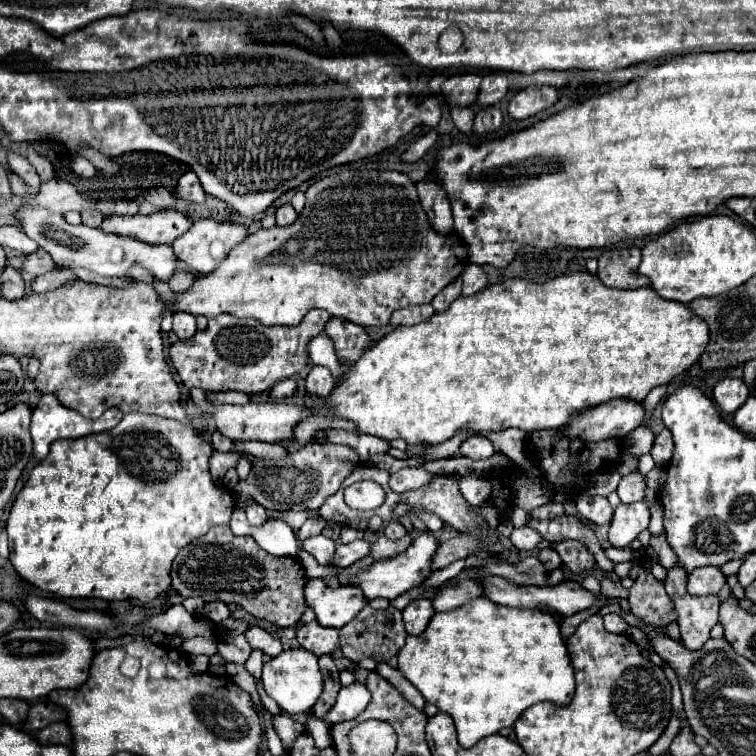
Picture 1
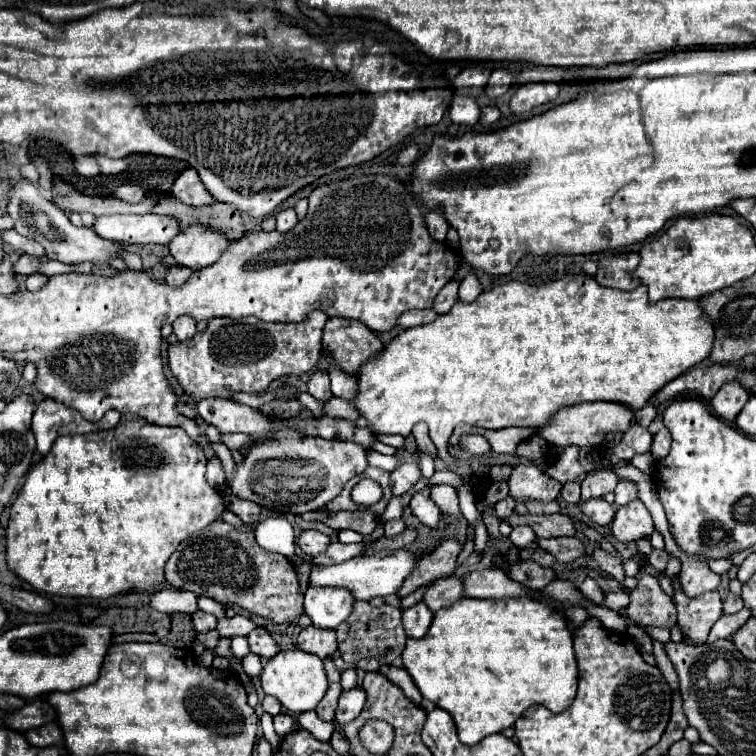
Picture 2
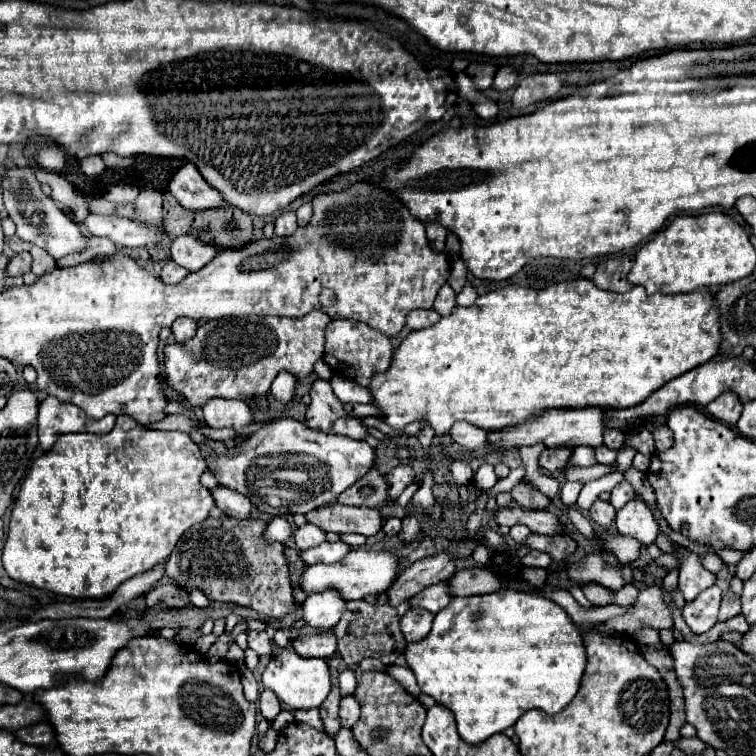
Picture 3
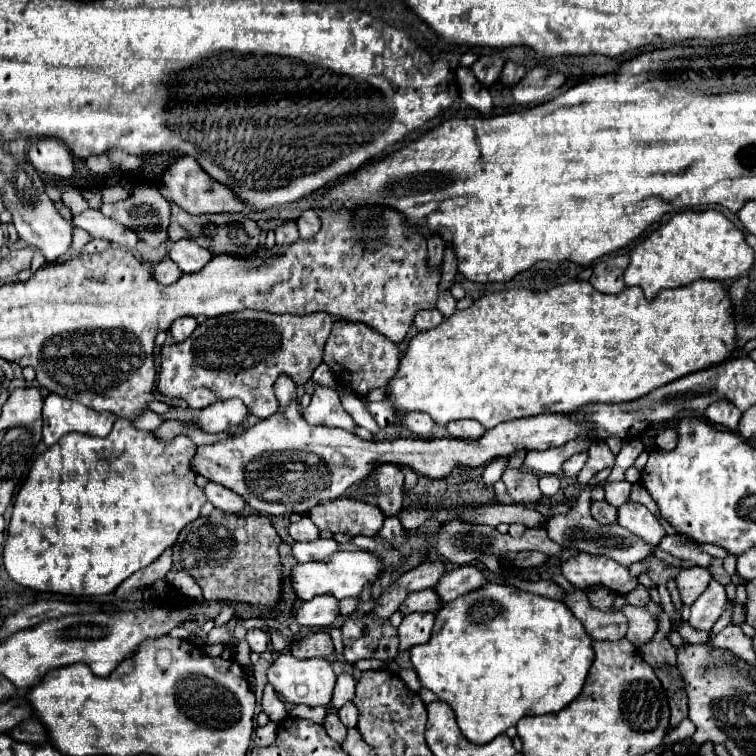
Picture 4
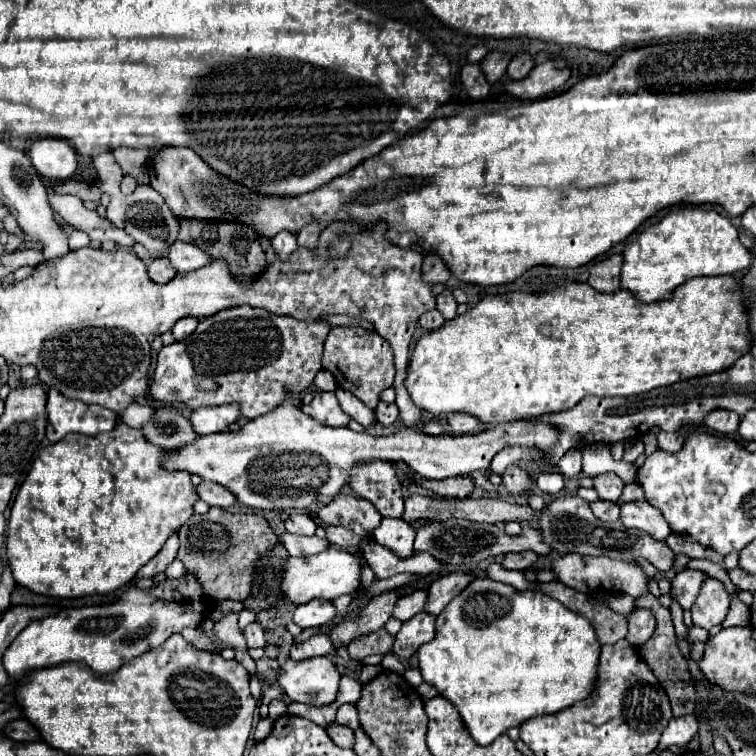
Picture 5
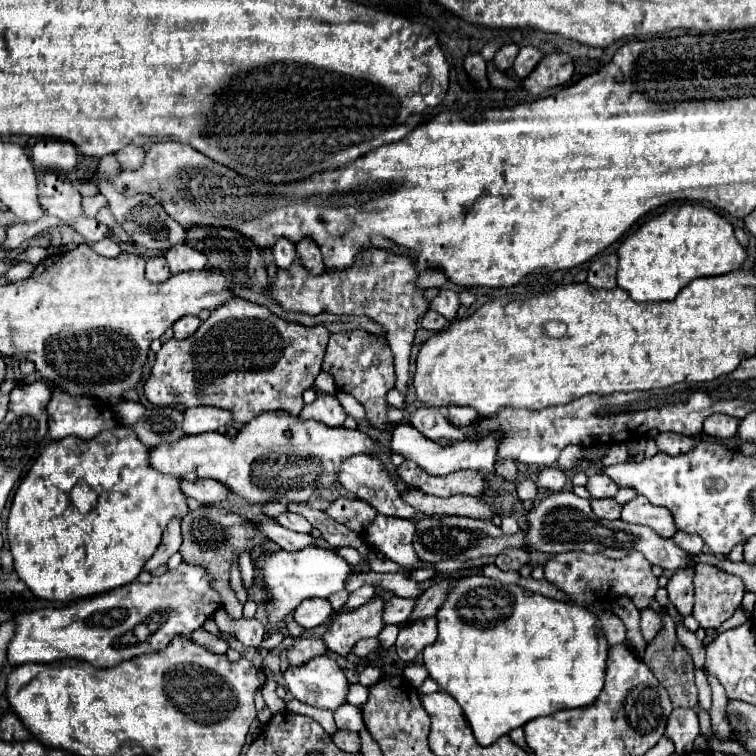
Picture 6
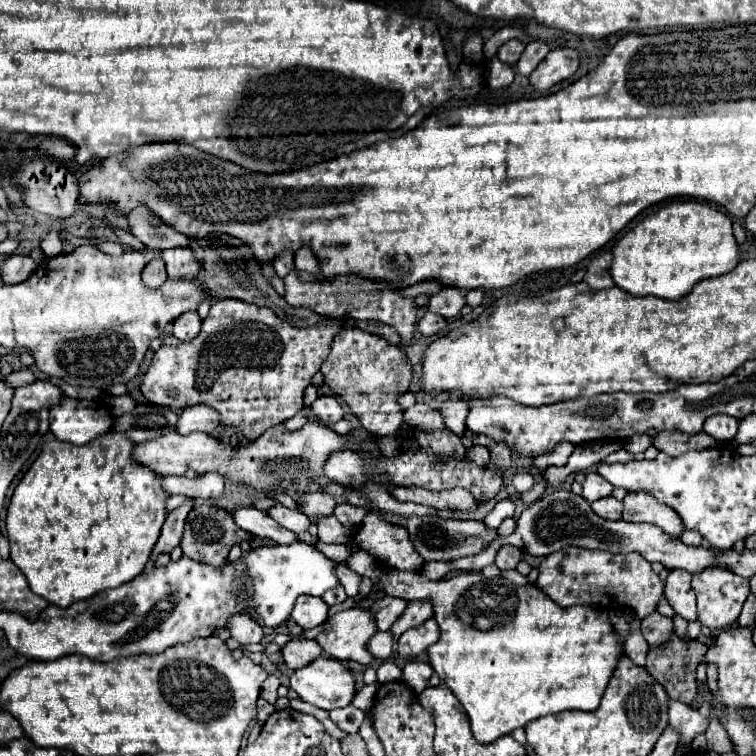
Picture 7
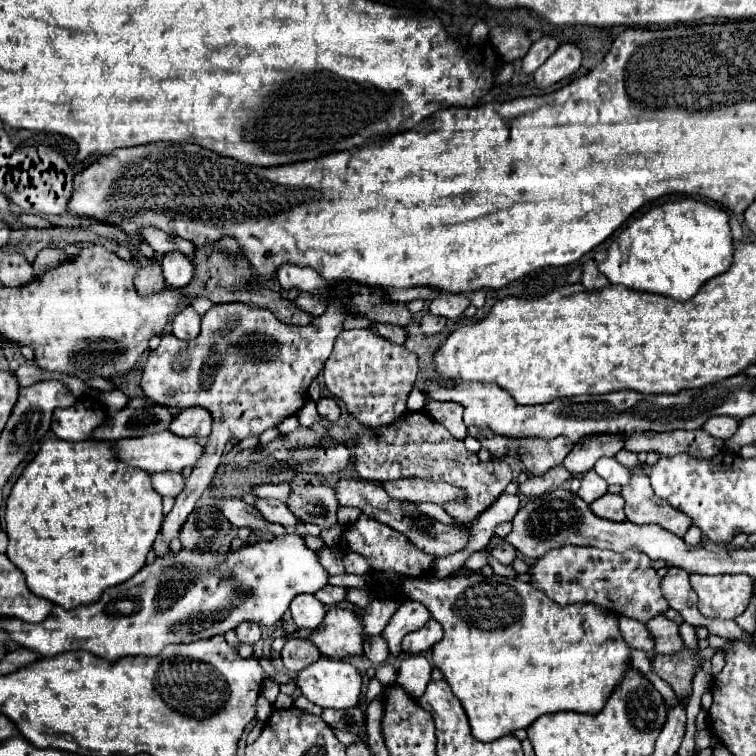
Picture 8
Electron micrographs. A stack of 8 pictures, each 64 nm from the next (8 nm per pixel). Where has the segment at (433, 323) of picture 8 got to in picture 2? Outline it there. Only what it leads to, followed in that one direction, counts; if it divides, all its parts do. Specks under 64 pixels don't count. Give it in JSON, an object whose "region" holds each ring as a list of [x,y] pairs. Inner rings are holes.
{"region":[[[428,308],[428,310],[408,310],[404,314],[400,314],[400,320],[398,320],[398,326],[400,328],[412,328],[412,326],[420,326],[420,324],[428,324],[436,318],[438,314]]]}

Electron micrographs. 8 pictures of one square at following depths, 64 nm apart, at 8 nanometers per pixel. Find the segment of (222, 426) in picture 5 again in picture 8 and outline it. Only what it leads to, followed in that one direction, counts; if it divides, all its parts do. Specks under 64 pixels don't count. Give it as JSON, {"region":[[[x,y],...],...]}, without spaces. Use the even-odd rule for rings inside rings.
{"region":[[[186,408],[170,424],[170,430],[178,436],[208,438],[212,430],[212,414],[204,408]]]}

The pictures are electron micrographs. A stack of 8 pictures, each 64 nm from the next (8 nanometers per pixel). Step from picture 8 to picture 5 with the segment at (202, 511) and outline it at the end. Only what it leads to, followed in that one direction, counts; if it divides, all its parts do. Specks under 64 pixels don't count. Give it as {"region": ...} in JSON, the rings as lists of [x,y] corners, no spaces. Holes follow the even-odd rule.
{"region":[[[210,508],[208,514],[200,516],[194,514],[184,528],[178,530],[178,538],[180,538],[180,550],[178,550],[178,560],[182,560],[182,564],[186,566],[186,570],[190,570],[200,586],[204,588],[204,594],[208,598],[214,600],[246,600],[252,596],[252,587],[254,586],[254,564],[262,558],[264,552],[270,552],[276,544],[278,544],[278,536],[274,534],[274,530],[270,528],[270,524],[264,520],[264,516],[260,514],[232,514],[228,510],[222,508]],[[230,614],[230,616],[226,616],[224,622],[216,622],[214,624],[214,636],[222,648],[232,648],[236,652],[236,660],[240,664],[244,664],[244,668],[248,668],[250,674],[254,674],[256,662],[248,654],[248,646],[244,644],[244,640],[240,636],[236,620],[238,620],[238,614]]]}

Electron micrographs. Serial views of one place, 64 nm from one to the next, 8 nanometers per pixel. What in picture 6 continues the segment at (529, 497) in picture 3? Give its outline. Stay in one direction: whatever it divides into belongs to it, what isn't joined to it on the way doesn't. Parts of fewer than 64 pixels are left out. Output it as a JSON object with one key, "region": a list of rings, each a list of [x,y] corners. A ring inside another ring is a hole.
{"region":[[[496,460],[496,474],[514,486],[518,476],[520,476],[520,470],[512,460],[500,460],[500,462]]]}

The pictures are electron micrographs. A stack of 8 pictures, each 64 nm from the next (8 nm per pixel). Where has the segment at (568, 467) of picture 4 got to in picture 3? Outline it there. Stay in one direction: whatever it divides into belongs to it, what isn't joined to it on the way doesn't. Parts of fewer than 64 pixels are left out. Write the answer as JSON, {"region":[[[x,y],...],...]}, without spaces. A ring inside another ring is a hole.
{"region":[[[578,446],[572,454],[572,464],[574,466],[594,466],[596,464],[594,448],[592,446]]]}

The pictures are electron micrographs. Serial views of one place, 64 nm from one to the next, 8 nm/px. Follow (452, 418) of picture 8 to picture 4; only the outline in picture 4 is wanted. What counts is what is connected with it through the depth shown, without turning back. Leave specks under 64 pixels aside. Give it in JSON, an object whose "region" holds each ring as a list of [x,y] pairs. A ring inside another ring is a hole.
{"region":[[[454,420],[446,426],[448,434],[456,440],[464,440],[464,442],[476,442],[480,440],[480,436],[484,436],[484,428],[482,424],[478,424],[476,420]]]}

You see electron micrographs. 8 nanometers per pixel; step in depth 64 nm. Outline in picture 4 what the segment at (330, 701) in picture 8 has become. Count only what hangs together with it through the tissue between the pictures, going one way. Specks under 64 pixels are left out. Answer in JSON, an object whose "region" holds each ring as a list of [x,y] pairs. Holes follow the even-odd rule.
{"region":[[[280,652],[278,658],[268,668],[268,682],[272,688],[288,702],[288,704],[306,704],[306,706],[324,706],[332,700],[336,674],[332,672],[332,666],[324,658],[308,658],[298,660],[290,652]]]}

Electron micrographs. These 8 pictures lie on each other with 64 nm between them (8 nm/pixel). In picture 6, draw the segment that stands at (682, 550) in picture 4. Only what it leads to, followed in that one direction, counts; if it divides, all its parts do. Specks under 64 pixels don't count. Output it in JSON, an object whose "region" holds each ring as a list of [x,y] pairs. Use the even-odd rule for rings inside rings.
{"region":[[[676,532],[674,538],[672,538],[680,548],[692,552],[692,554],[702,554],[702,546],[704,542],[700,540],[700,536],[696,534],[684,534],[684,532]]]}

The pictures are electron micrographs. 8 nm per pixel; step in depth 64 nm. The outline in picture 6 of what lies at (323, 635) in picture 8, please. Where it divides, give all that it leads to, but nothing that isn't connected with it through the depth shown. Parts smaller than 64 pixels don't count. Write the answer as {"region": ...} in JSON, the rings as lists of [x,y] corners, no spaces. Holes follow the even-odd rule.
{"region":[[[374,598],[368,604],[338,616],[322,636],[326,646],[336,654],[346,656],[358,640],[378,636],[384,628],[384,604],[386,602],[382,598]]]}

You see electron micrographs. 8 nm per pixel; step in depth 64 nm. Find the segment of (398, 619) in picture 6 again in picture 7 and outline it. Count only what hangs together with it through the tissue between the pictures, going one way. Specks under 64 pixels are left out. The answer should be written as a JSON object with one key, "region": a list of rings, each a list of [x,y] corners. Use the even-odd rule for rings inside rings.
{"region":[[[386,596],[386,598],[376,600],[376,604],[372,606],[372,612],[376,616],[378,630],[390,630],[390,626],[400,618],[400,612],[404,612],[406,606],[408,606],[406,600],[400,600],[394,596]]]}

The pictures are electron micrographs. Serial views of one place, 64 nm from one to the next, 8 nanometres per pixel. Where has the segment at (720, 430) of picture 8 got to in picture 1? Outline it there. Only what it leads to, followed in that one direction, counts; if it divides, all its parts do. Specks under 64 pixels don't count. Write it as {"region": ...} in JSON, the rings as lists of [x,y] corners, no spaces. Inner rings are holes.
{"region":[[[734,376],[720,378],[712,390],[712,398],[724,414],[734,414],[746,402],[748,394],[746,384]]]}

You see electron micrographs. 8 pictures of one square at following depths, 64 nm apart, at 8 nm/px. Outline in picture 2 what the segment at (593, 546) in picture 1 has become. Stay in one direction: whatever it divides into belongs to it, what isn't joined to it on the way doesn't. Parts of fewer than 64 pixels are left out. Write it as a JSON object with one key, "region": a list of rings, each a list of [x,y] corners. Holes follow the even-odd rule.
{"region":[[[528,512],[522,514],[510,514],[508,520],[512,526],[524,524],[530,526],[538,538],[556,538],[556,536],[576,536],[578,528],[574,524],[574,520],[566,514],[550,514],[550,516],[534,516]],[[594,548],[592,552],[596,564],[610,576],[614,576],[618,582],[624,582],[624,570],[622,570],[622,562],[614,560],[610,554],[606,554],[602,548]]]}

